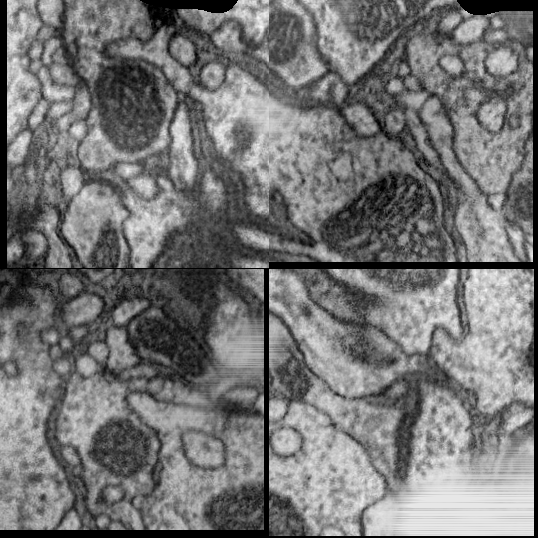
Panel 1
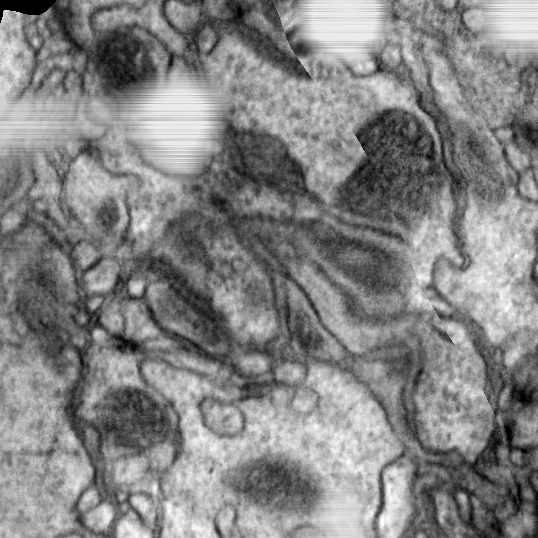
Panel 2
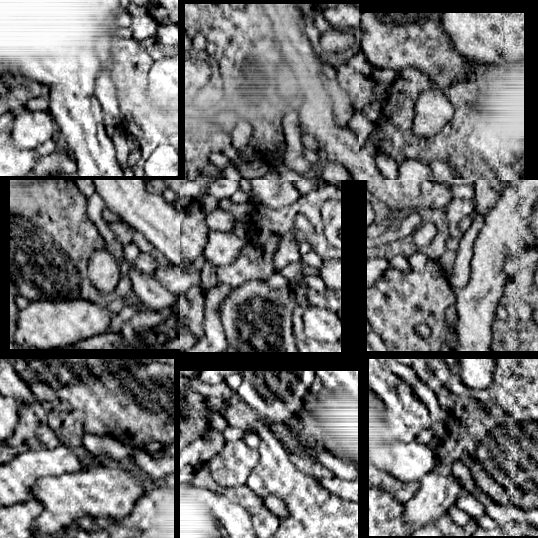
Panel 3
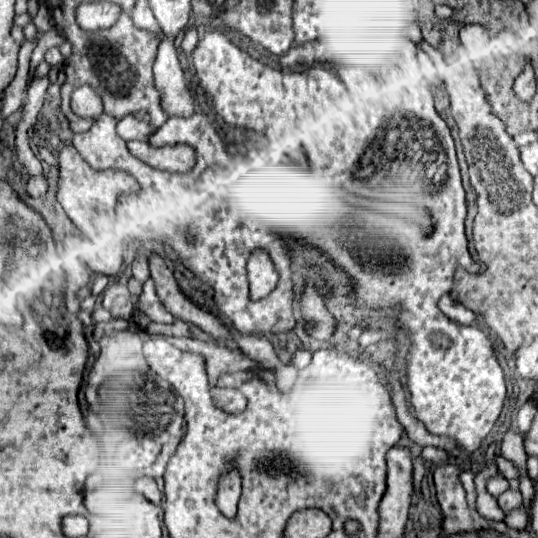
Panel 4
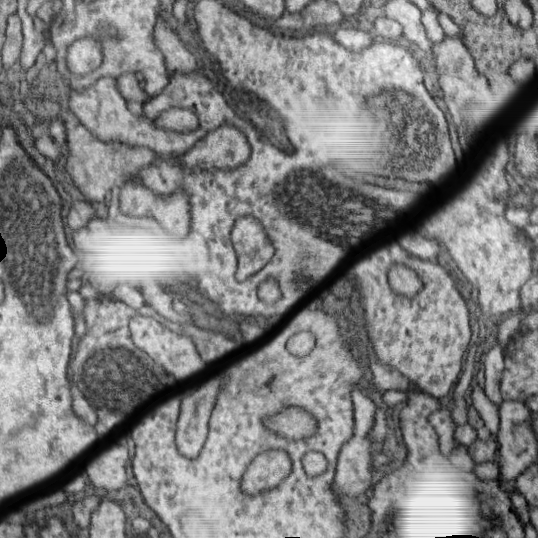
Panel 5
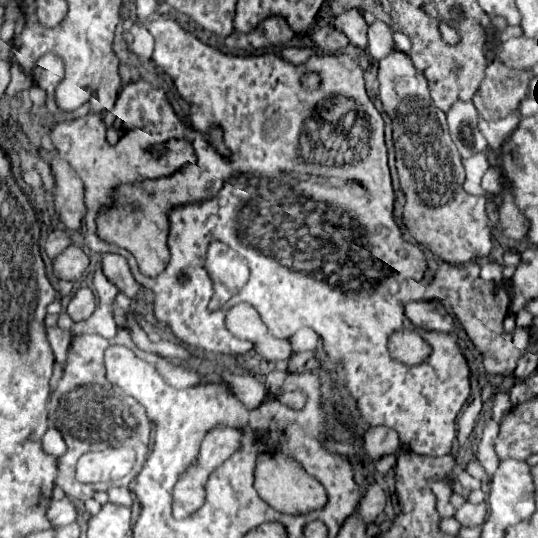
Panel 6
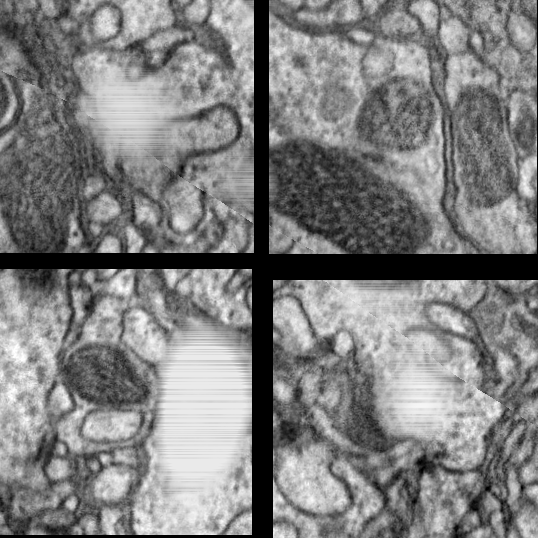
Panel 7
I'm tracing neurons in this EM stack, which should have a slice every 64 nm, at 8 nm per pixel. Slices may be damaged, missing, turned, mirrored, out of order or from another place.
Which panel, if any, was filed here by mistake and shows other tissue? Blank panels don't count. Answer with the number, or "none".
3

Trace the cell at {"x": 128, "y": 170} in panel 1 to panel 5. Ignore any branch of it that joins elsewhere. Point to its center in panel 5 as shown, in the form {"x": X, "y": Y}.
{"x": 129, "y": 84}

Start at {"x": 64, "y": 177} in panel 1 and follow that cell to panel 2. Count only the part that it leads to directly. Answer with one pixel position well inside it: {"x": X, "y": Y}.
{"x": 74, "y": 148}

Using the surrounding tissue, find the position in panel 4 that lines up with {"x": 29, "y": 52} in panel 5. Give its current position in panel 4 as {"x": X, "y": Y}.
{"x": 37, "y": 92}

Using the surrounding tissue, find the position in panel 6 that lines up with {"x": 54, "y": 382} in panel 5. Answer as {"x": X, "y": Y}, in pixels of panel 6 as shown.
{"x": 30, "y": 417}

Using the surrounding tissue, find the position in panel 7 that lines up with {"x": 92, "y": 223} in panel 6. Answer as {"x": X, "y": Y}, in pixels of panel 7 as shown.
{"x": 128, "y": 171}

